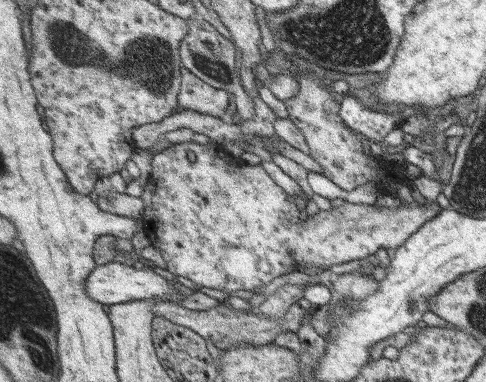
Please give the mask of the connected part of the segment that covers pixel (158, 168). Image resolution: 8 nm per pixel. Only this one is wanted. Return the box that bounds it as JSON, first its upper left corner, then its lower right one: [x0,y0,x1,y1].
[139,142,432,295]

